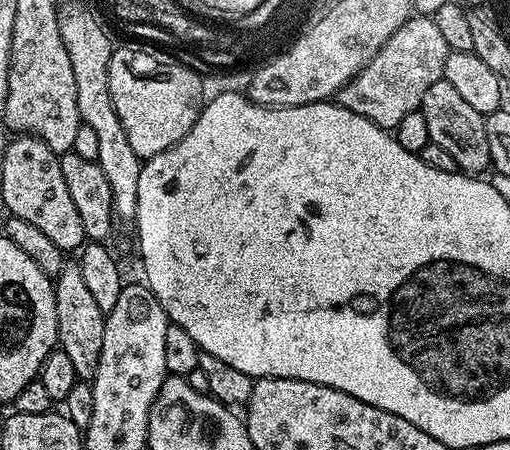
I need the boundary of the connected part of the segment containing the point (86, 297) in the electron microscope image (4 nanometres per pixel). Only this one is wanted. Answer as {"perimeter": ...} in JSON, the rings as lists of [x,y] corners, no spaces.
{"perimeter":[[[77,263],[63,264],[58,276],[53,278],[54,298],[56,299],[56,327],[58,328],[57,348],[72,359],[72,367],[76,367],[76,375],[80,379],[92,379],[96,375],[96,367],[100,363],[100,351],[104,351],[104,323],[106,314],[100,311],[88,286],[84,284],[84,278]]]}

